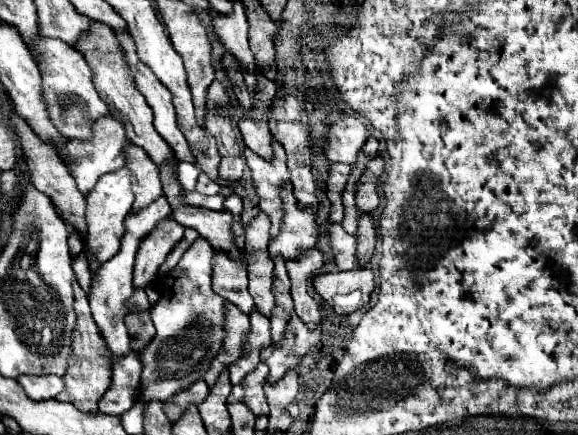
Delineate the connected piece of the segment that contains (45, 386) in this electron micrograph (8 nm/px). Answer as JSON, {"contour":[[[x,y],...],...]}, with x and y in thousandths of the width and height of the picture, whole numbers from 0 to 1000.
{"contour":[[[31,864],[31,878],[55,920],[97,915],[111,892],[104,864]]]}

